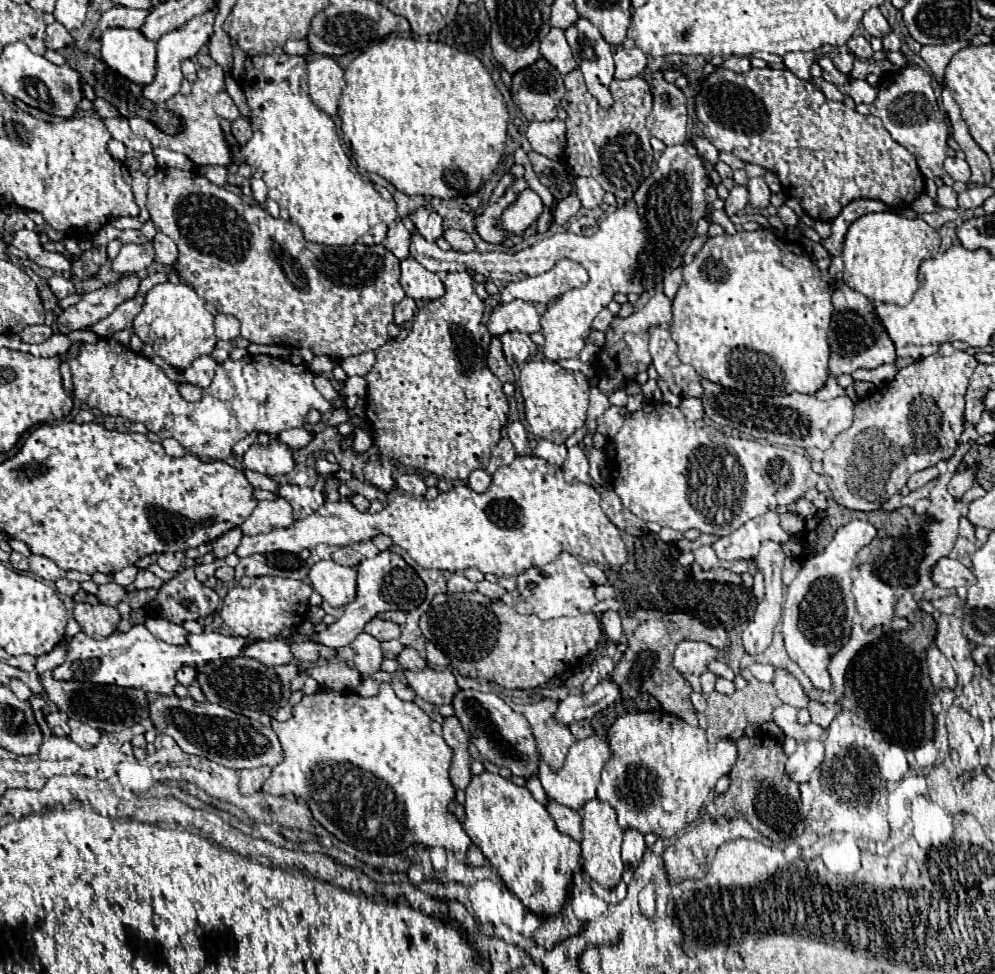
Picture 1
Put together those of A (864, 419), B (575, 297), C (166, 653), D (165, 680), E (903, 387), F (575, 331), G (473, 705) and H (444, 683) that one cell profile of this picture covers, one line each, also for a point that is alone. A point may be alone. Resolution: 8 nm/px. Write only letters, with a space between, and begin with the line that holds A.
A E
B F
C D
G
H

